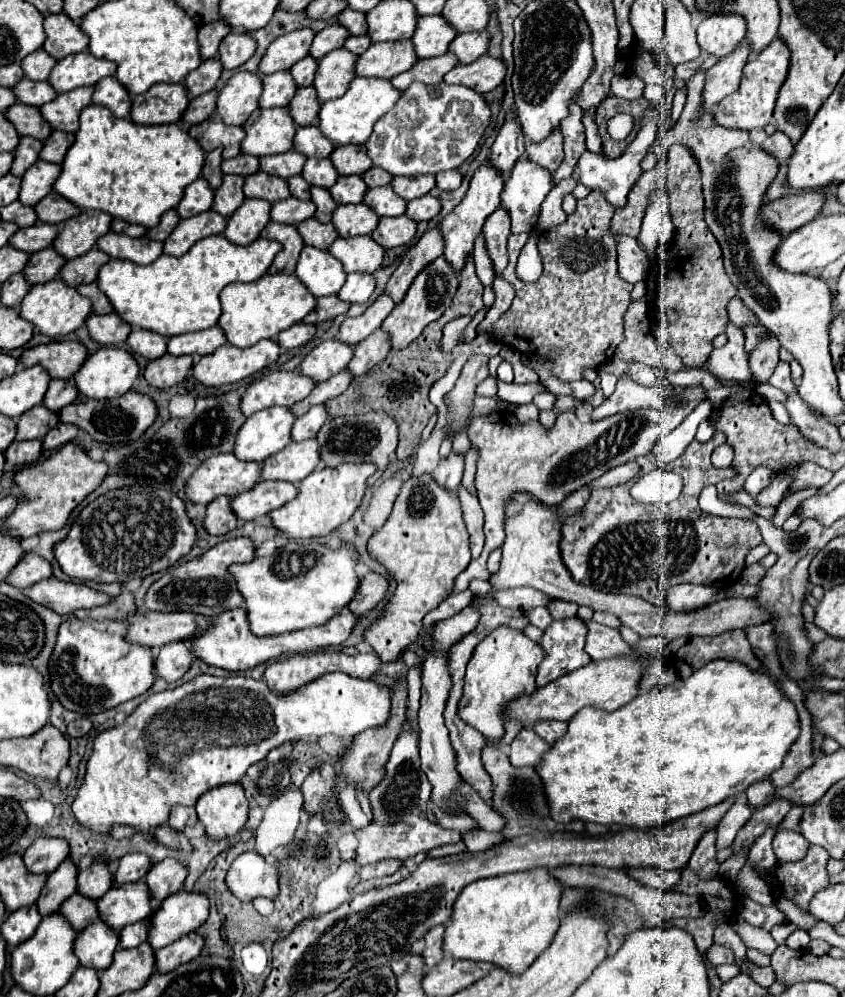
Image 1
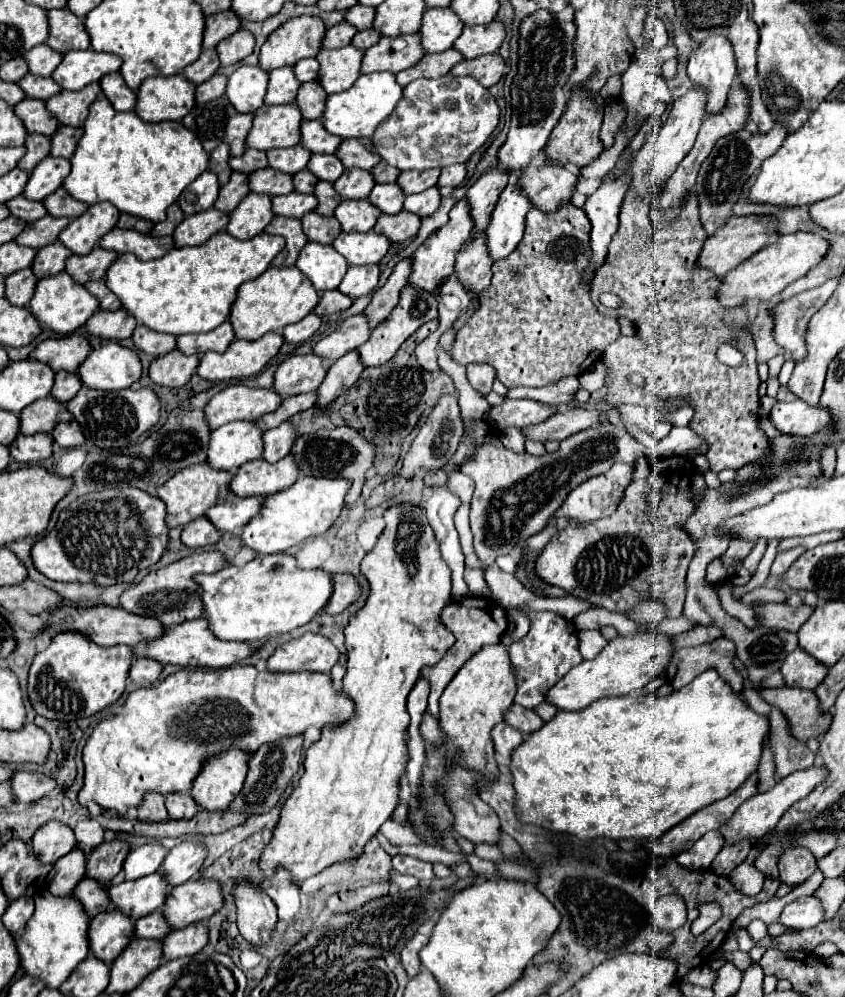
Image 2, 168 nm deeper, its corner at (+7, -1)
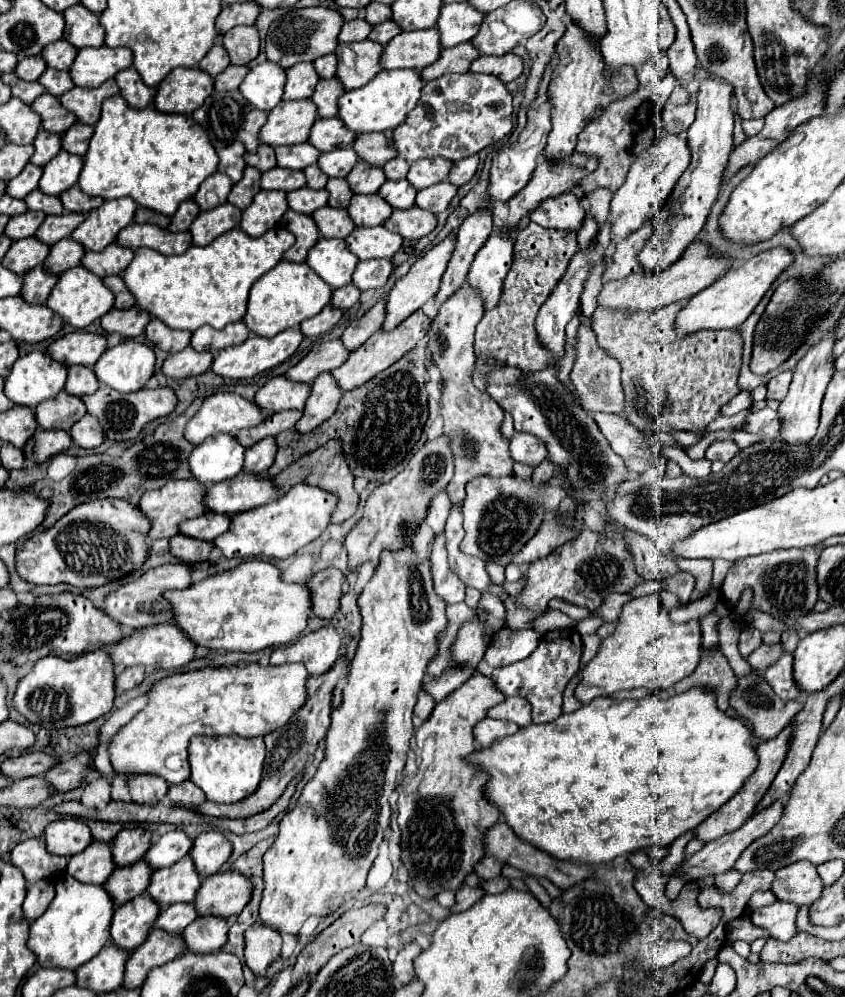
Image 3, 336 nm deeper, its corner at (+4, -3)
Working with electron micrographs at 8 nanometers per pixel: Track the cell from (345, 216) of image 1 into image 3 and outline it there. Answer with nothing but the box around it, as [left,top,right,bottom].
[347,193,393,227]

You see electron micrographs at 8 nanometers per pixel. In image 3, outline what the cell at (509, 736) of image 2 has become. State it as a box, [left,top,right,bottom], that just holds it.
[473,717,519,747]

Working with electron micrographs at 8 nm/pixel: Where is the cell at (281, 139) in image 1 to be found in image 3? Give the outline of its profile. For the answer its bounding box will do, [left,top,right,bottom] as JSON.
[259,99,317,147]

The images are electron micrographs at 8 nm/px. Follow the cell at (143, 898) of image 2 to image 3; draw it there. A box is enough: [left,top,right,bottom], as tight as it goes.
[147,855,201,907]

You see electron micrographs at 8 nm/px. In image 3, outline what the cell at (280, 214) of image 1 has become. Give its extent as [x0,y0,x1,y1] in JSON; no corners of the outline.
[287,187,329,215]

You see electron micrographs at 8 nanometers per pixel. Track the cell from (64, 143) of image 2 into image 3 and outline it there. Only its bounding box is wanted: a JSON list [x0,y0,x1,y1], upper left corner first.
[63,123,93,155]

